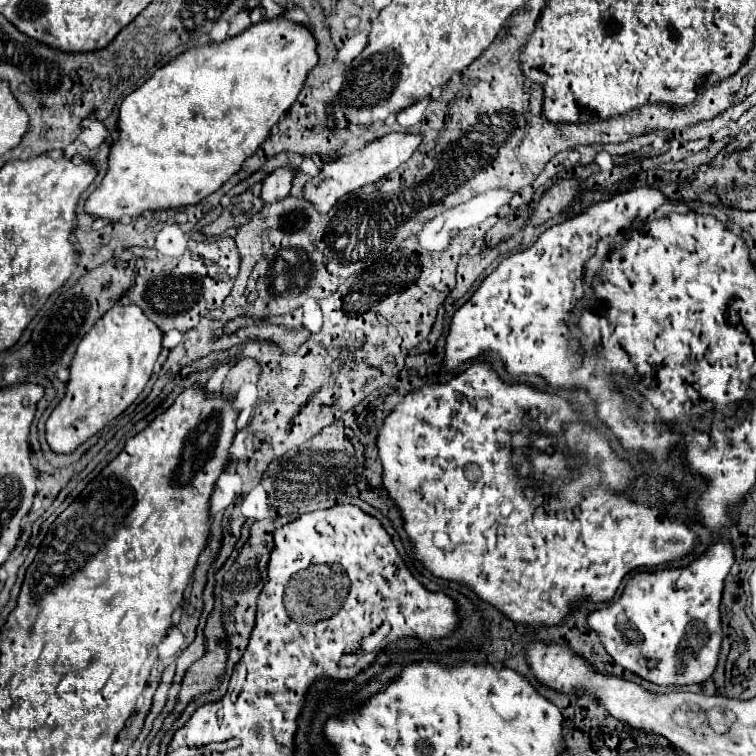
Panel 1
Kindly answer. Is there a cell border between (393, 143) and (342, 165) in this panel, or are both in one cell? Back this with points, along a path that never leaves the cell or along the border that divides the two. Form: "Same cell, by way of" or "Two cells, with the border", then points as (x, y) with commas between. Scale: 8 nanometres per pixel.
Same cell, by way of (368, 154)

